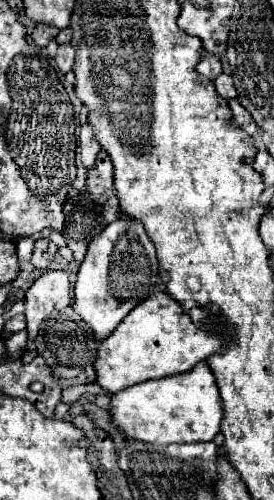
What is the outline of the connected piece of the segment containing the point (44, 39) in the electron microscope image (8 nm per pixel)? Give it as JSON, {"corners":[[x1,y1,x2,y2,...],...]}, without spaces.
{"corners":[[37,24,35,26,35,30,33,30,33,42,35,42,35,46,39,46,39,48,45,48,55,36,57,36,57,32,59,30,55,30,55,26,47,26,47,24]]}

